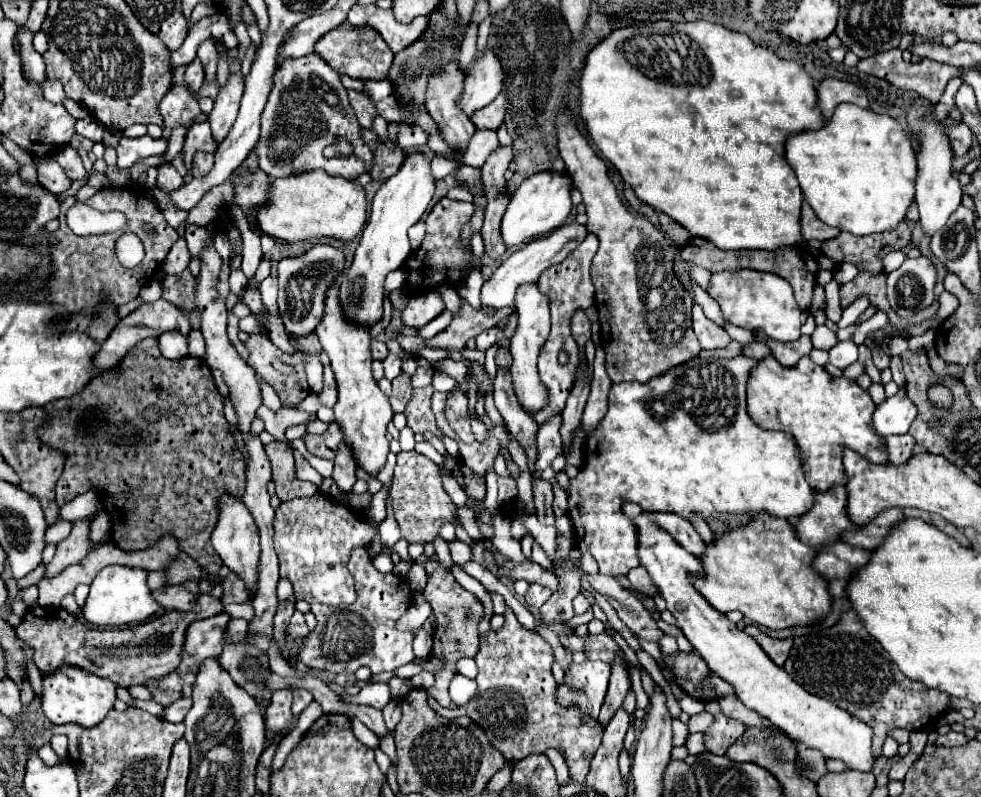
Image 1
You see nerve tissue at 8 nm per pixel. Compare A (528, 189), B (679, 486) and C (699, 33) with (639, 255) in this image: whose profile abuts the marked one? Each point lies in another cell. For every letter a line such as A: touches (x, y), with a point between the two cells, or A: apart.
A: touches (571, 176)
B: touches (658, 376)
C: touches (602, 157)

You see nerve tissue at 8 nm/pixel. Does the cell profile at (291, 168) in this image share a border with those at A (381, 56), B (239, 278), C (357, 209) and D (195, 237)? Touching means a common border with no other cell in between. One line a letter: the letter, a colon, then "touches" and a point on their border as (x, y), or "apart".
A: touches (326, 63)
B: apart
C: touches (317, 169)
D: apart

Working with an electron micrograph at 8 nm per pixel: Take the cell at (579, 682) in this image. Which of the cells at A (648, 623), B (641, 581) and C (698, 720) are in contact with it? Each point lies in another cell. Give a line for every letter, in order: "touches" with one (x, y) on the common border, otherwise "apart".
A: apart
B: apart
C: apart

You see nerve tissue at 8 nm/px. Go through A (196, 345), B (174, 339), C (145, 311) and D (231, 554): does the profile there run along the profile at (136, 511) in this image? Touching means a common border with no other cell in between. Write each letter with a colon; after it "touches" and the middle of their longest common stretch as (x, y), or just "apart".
A: touches (195, 357)
B: touches (164, 356)
C: touches (129, 351)
D: touches (217, 523)

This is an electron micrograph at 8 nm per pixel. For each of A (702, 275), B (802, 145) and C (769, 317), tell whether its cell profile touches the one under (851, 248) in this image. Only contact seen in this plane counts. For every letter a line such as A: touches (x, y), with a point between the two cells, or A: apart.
A: apart
B: touches (872, 234)
C: apart

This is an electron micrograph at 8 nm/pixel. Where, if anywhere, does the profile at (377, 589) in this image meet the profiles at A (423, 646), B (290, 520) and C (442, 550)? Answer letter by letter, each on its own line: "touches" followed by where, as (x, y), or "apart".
A: touches (412, 646)
B: touches (354, 585)
C: apart

